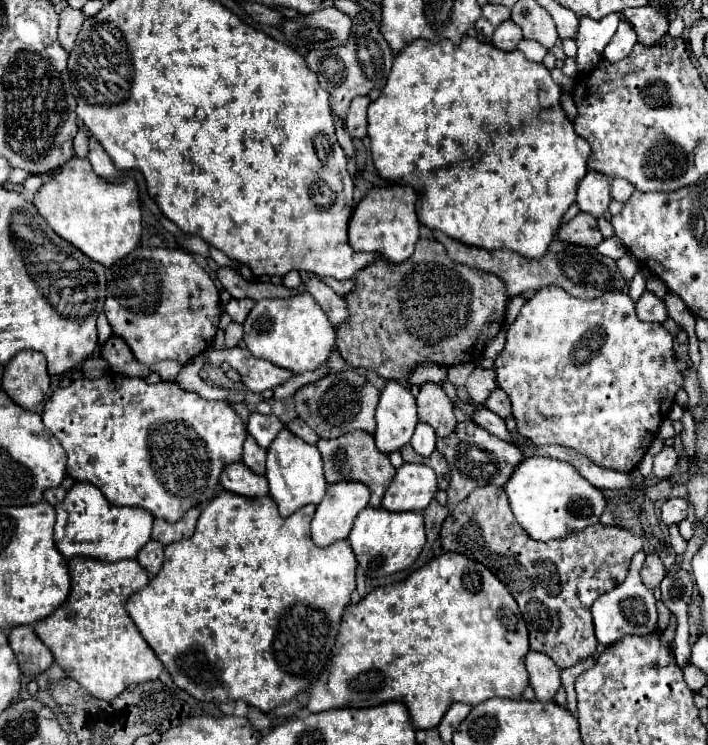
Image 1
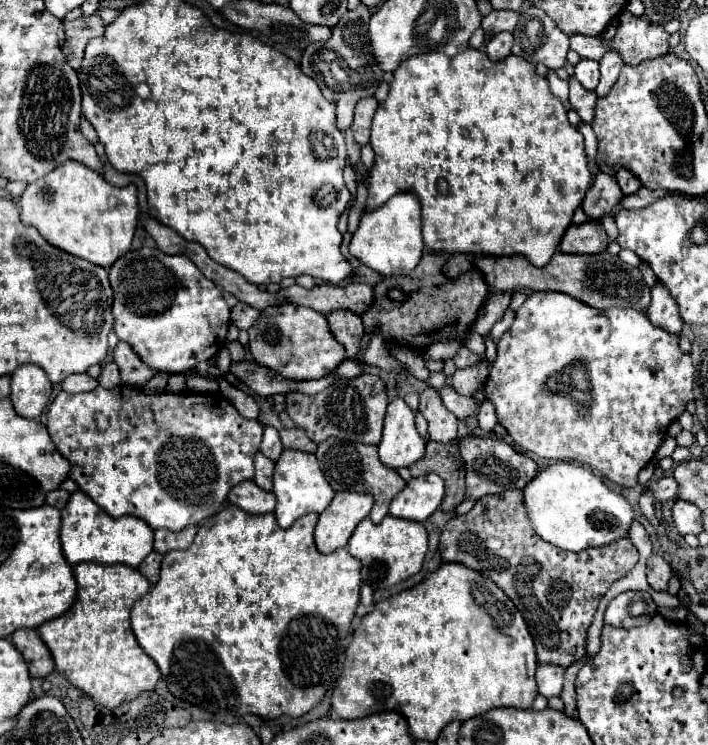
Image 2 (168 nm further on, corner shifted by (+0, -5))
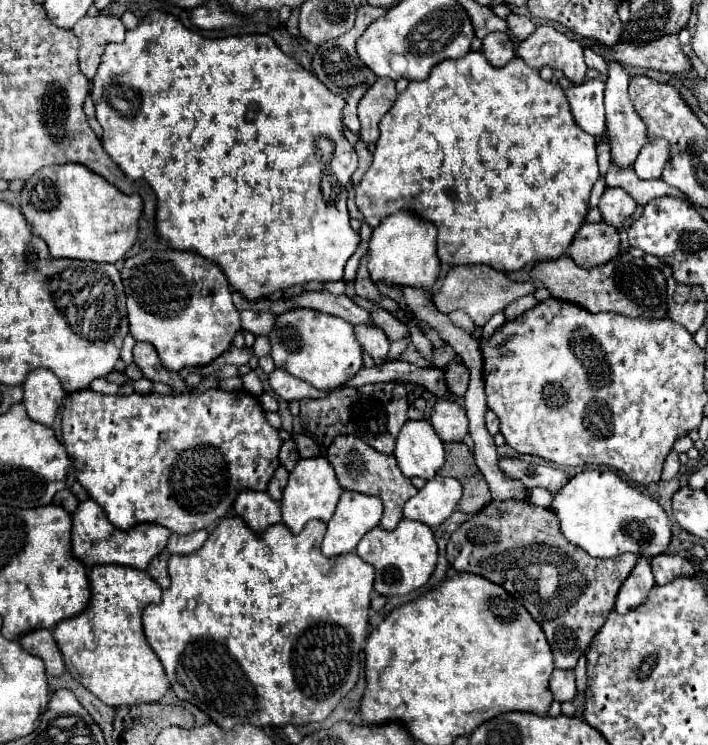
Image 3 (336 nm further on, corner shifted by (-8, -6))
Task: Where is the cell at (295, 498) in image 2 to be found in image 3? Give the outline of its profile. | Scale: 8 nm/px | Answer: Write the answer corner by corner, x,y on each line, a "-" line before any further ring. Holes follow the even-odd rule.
314,457
314,459
300,459
294,467
294,471
290,473
288,485
284,489
280,507
282,507
282,523
292,531
292,533
300,533
304,529
304,525
310,519
320,519
324,523
330,521
338,499
340,499
340,485
336,481
334,469
330,467
328,459
324,457

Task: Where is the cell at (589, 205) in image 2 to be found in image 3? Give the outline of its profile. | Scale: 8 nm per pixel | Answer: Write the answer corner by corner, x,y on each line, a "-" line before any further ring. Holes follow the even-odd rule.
608,187
598,205
604,221
616,229
620,229
622,223
628,217
632,217
636,207
638,207
636,201
624,189
618,189
618,187

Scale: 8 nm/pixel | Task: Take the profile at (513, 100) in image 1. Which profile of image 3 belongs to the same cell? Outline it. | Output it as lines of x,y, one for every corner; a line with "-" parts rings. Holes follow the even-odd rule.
470,51
460,59
446,59
434,67
428,79
410,81
408,89
398,95
394,107
382,117
380,123
380,139
376,141
374,161
370,169
364,173
362,181
356,185
356,205
364,215
364,221
370,227
378,227
380,221
396,211
410,209
420,219
430,221
438,229
438,257
448,265
490,265
498,271
518,271
524,269
532,261
550,261
558,259
570,247
576,231
584,223
588,211
588,197
592,185
600,177
596,163
596,143
592,135
578,131
574,117
570,113
570,105
566,103
564,89
558,83
544,81
536,69
528,67
522,59
512,59
502,69
492,67
480,51

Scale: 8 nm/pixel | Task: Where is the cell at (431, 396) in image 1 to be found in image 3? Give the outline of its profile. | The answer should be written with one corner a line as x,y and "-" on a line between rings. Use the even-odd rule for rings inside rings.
450,399
436,401
432,415
430,415
430,423
444,443
462,441
468,435
466,411
462,405
458,405
456,401
450,401

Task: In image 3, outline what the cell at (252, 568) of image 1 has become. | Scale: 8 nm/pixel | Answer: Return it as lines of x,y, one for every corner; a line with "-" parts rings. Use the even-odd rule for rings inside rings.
226,517
218,523
218,527
208,535
206,543
190,553
190,555
172,555
168,561
168,571
172,585
164,591
162,601
148,605
144,609
144,633
162,661
168,681
178,699
190,701
200,711
204,711
216,725
222,729
232,729
236,725
258,725
258,727
284,727
284,725
308,725
324,721
338,701
346,697
358,683
360,675
360,653
364,651
364,643
368,637
368,609
370,609
370,595
374,593
375,569
364,563
356,553
346,553
340,557
324,557
320,551
320,543
326,532
326,525
322,521
310,521
302,533
294,535
284,523
268,527
262,535
254,535
250,527
242,523
242,519

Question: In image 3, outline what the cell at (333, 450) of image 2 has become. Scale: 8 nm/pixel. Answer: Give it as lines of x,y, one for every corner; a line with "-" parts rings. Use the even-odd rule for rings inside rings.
340,435
338,439
334,439
334,443
328,447
328,461
336,471
336,479
340,483
342,489
348,491
358,491
364,495
374,495
378,499
384,501
384,517
380,527
384,527
386,531
394,531
396,525
402,521
402,507
408,499
412,499
418,489
410,483
410,479
406,475
402,475
396,457
394,455
382,455
380,451
370,449
370,445
362,443
362,439
350,437
350,435

